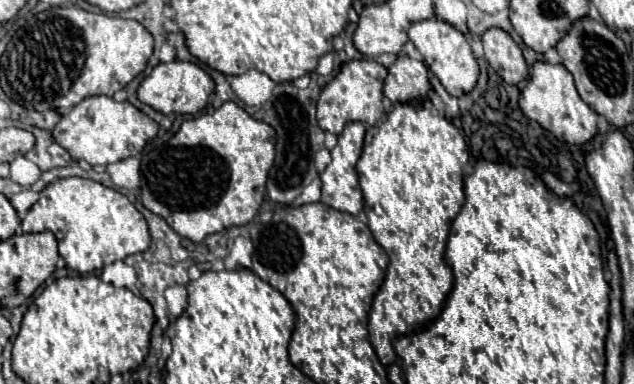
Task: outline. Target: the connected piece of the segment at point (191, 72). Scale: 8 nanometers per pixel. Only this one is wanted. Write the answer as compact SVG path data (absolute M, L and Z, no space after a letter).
M174 60L168 64L158 64L152 74L144 78L138 88L138 98L162 114L198 114L208 106L214 90L216 82L198 64Z

